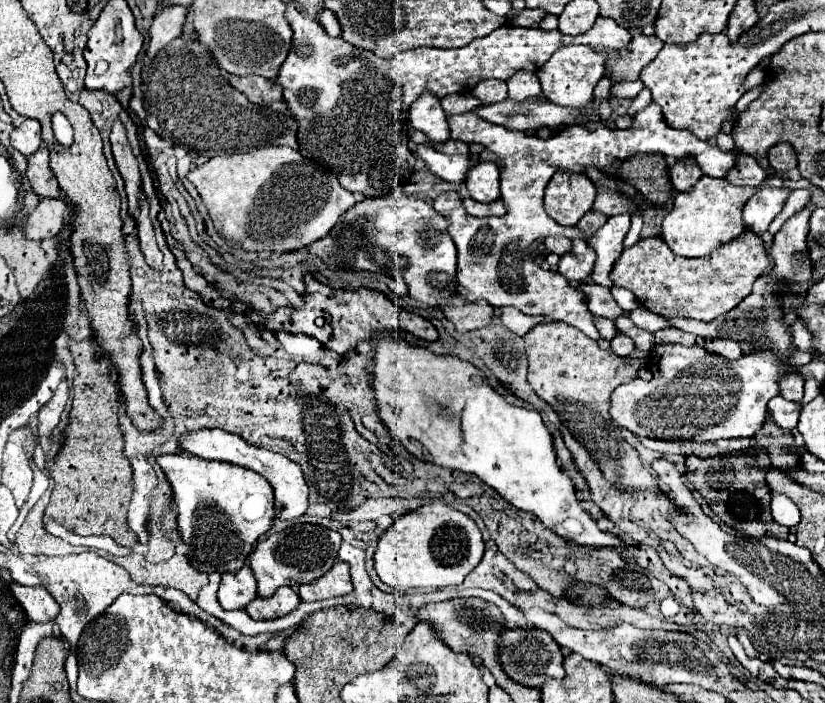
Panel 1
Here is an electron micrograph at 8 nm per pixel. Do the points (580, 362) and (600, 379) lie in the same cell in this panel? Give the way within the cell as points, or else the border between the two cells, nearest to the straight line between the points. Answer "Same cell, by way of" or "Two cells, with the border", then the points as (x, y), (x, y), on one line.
Same cell, by way of (590, 373)

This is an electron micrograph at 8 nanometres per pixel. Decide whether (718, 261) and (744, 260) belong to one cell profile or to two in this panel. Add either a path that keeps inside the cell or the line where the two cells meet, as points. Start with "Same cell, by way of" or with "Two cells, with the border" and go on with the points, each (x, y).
Same cell, by way of (731, 261)

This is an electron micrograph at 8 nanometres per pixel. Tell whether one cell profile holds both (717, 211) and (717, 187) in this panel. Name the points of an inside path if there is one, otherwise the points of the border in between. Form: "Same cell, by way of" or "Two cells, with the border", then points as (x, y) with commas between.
Same cell, by way of (718, 199)

